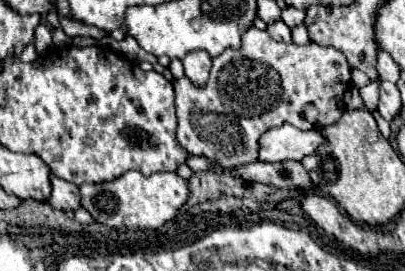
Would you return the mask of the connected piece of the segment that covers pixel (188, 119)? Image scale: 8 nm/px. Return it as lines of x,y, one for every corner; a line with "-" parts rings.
249,28
243,34
243,44
239,50
225,50
217,58
213,58
211,78
207,86
195,86
191,80
181,78
173,82
175,86
175,106
177,106
177,142
189,152
197,156
205,156
207,160
215,162
215,168
219,170
233,170
243,164
257,162
259,152
259,138
269,128
281,126
283,122
289,122
293,126
299,126
301,130
307,128
325,128
333,122
337,122
345,108
343,96
351,86
351,68
345,60
345,56
335,48
325,48
319,44
285,44
273,40
267,32
261,32
257,28

